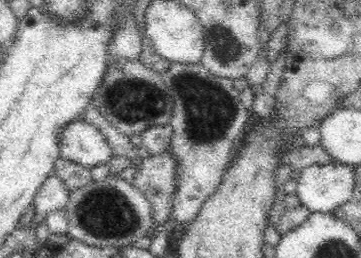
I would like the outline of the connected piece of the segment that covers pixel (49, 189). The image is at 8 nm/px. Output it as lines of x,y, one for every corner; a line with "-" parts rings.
52,171
41,187
41,195
33,201
33,205
36,207
36,213
33,214
35,220
32,224
38,224
38,222
50,214
64,211
69,192
69,187
66,186
66,182
62,181

